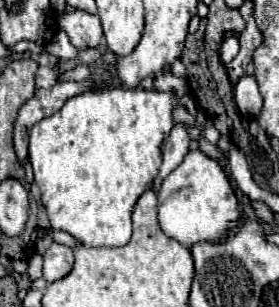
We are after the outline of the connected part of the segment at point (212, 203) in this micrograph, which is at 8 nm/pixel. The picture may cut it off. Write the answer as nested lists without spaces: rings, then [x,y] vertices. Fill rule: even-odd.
[[[190,151],[182,165],[166,177],[158,193],[158,221],[162,231],[186,247],[198,241],[218,241],[226,229],[238,223],[240,213],[240,201],[234,195],[226,173],[218,161],[200,151]]]

